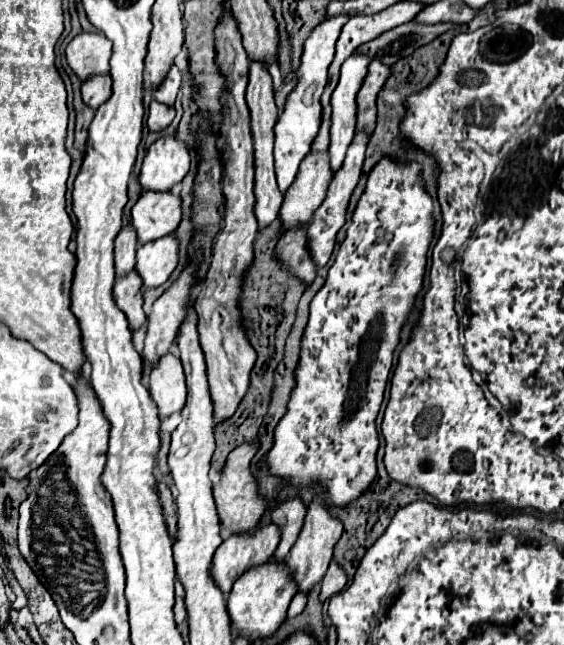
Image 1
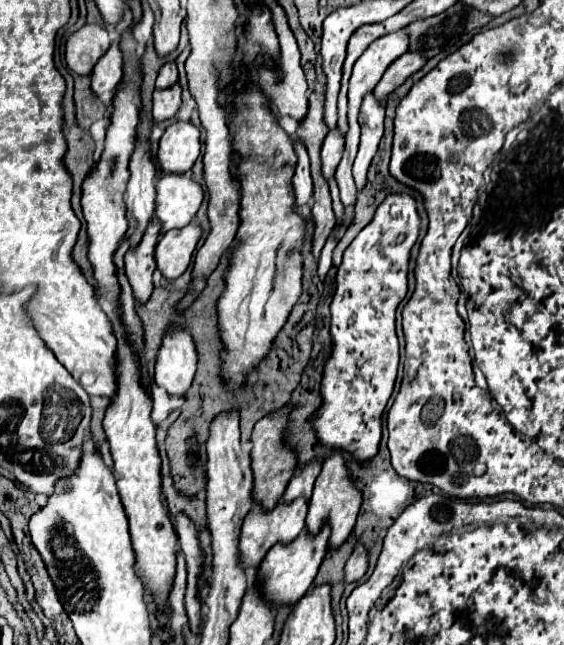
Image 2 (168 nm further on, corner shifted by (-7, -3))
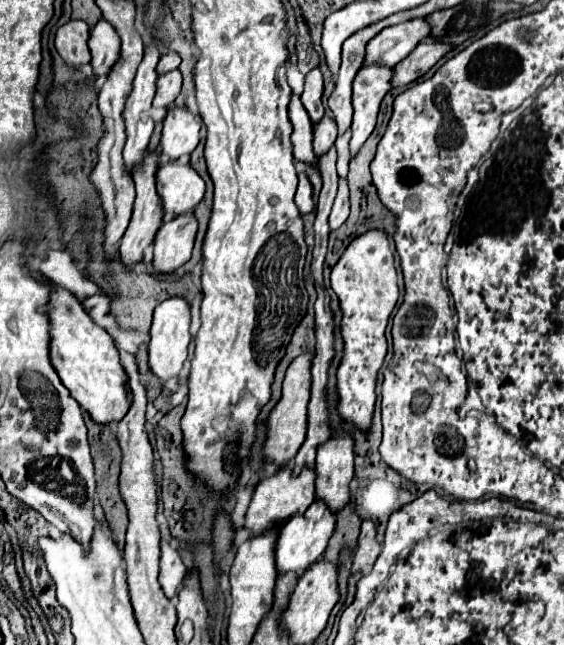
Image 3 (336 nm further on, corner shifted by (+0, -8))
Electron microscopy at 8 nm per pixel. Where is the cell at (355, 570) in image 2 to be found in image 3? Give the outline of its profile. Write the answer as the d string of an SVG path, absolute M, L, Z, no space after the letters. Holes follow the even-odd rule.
M365 520L361 524L361 536L359 536L357 552L355 552L355 558L353 558L353 568L351 568L353 574L363 572L365 568L369 570L375 564L375 560L377 560L377 556L381 552L381 546L375 540L375 534L377 534L375 524L371 520Z

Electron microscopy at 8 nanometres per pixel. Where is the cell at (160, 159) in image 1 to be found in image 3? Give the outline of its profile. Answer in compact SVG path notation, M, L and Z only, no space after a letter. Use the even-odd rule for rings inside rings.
M171 108L163 122L163 136L161 136L161 158L163 160L177 160L189 156L201 140L201 122L199 118L187 108Z

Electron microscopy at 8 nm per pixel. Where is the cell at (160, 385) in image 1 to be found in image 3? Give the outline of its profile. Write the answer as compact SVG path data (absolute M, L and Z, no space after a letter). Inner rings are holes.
M169 298L155 308L151 324L151 340L149 340L149 366L153 374L159 376L163 382L169 378L177 378L179 370L183 368L189 356L189 342L191 342L189 326L191 326L191 312L189 312L189 302L185 298Z

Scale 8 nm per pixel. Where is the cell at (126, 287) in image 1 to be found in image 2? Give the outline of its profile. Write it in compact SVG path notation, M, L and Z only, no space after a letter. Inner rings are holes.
M152 219L138 249L128 251L124 255L124 273L128 275L128 283L134 291L136 303L146 303L154 291L152 273L156 269L154 247L156 247L158 235L160 235L160 223L156 219Z

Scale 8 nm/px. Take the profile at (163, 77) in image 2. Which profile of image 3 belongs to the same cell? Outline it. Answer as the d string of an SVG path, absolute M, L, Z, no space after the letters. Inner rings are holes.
M165 52L157 64L157 74L165 74L171 72L173 68L177 68L181 62L181 56L177 52Z

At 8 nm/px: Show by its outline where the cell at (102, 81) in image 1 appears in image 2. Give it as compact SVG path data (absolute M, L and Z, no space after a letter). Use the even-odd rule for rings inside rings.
M112 41L110 49L102 55L92 71L92 91L98 97L108 97L114 93L118 83L122 81L122 53L118 49L118 41Z

